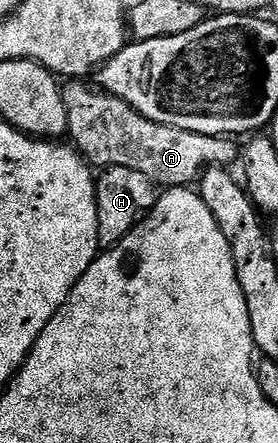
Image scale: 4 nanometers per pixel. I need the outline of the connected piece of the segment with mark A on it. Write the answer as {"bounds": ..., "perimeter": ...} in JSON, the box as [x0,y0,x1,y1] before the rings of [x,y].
{"bounds":[62,81,241,189],"perimeter":[[[71,81],[62,88],[67,135],[92,168],[137,169],[160,188],[170,189],[191,187],[208,167],[227,167],[240,158],[241,147],[234,138],[202,135],[149,121],[123,99],[92,87],[87,81]]]}

